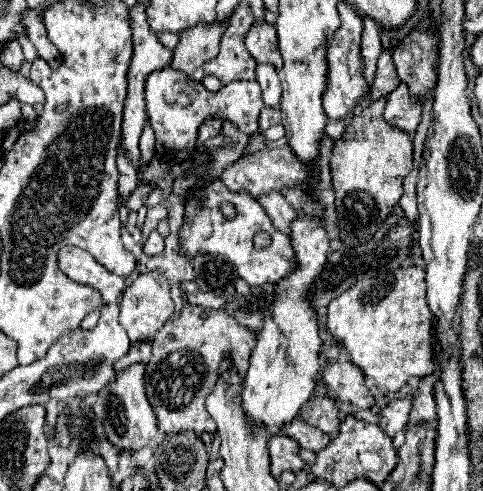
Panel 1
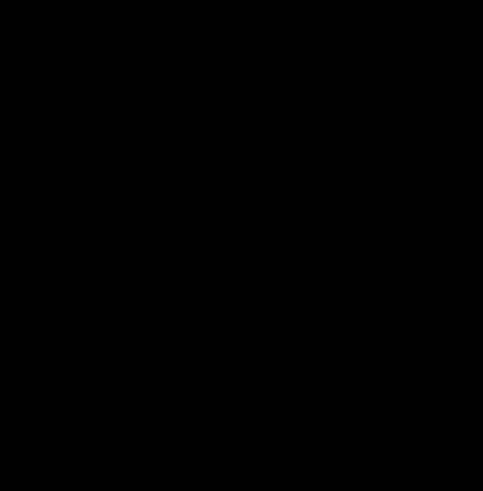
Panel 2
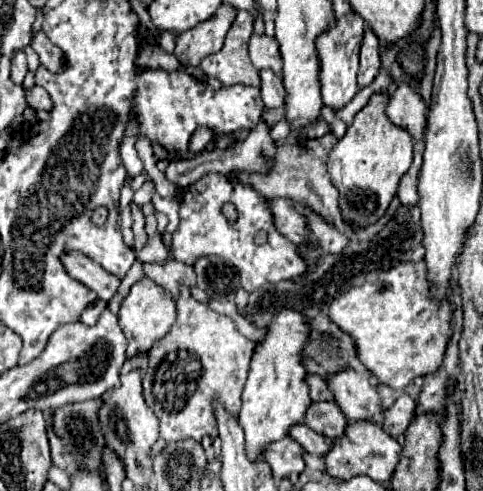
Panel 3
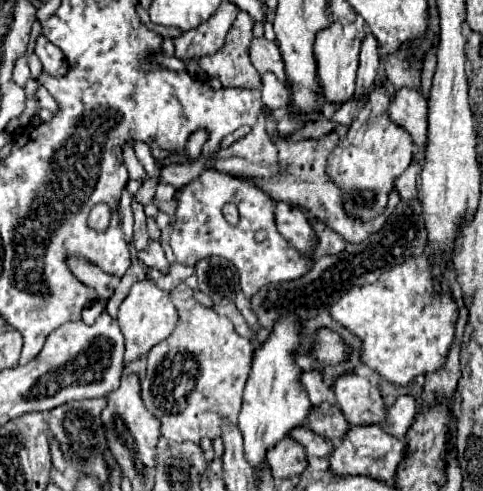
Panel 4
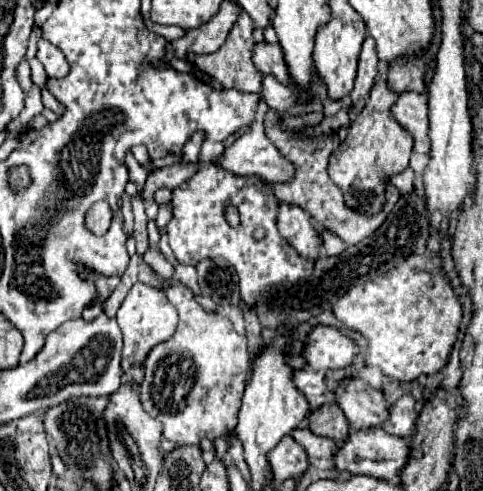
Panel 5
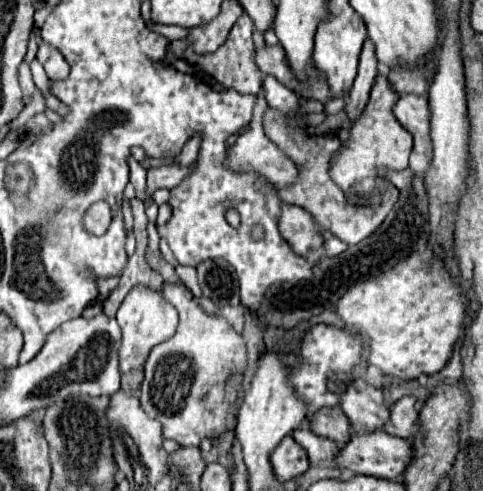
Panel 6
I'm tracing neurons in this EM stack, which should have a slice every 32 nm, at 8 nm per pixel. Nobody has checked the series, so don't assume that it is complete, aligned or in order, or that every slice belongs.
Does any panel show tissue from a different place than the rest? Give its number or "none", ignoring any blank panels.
none

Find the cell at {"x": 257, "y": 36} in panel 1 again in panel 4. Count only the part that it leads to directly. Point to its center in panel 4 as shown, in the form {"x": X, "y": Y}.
{"x": 266, "y": 57}

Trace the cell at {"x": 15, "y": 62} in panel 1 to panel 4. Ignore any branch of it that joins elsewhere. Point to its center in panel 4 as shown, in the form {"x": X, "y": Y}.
{"x": 22, "y": 74}

